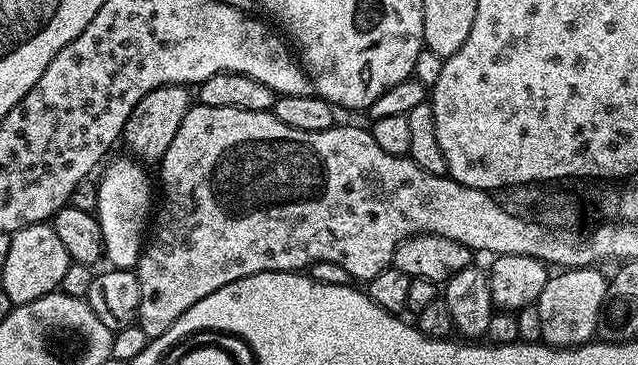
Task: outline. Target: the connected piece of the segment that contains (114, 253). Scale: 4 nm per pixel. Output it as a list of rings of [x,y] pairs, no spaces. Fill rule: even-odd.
[[[124,158],[115,160],[105,172],[100,172],[97,184],[99,201],[95,214],[104,235],[104,258],[110,259],[114,268],[133,269],[136,268],[137,258],[141,256],[141,248],[147,242],[147,228],[155,207],[155,187],[149,184],[149,175],[145,172],[148,170],[138,160]]]

